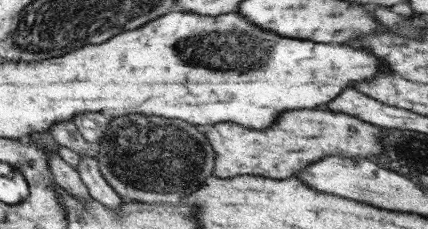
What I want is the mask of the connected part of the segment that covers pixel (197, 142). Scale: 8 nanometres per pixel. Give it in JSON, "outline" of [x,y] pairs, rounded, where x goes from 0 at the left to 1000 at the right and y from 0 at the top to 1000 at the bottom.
{"outline":[[[290,502],[290,511],[262,515],[259,528],[243,607],[234,607],[222,633],[229,742],[294,882],[411,895],[430,856],[449,847],[477,782],[500,760],[505,659],[481,607],[472,550],[416,520],[374,520],[374,511],[341,511],[341,502]]]}

